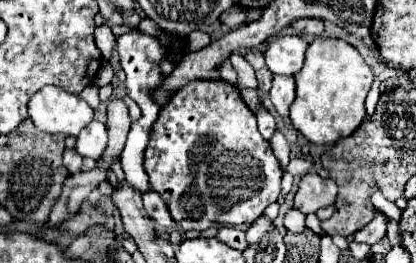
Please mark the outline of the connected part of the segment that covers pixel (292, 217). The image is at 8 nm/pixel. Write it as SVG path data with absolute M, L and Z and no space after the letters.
M297 209L287 211L287 215L285 215L285 227L287 227L287 231L301 233L305 229L305 215L301 211L297 211Z

